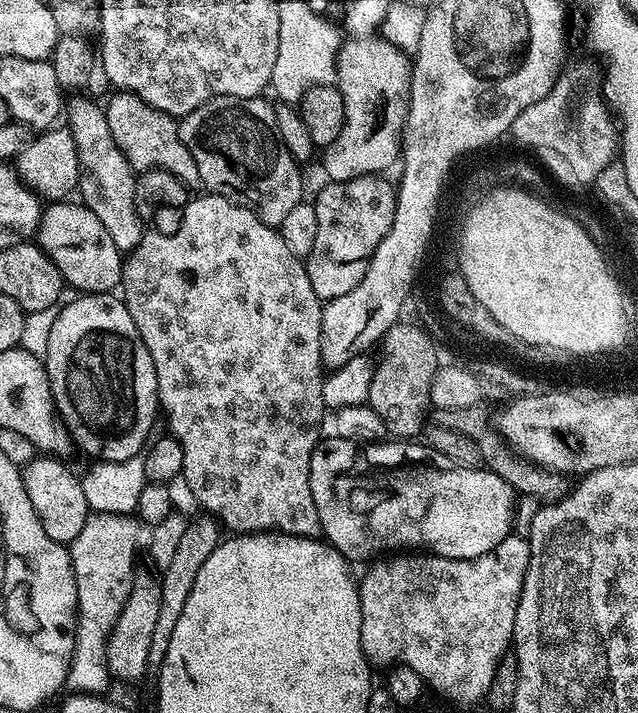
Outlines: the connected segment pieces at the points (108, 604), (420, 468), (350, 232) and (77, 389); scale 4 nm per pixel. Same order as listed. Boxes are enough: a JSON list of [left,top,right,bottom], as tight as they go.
[[68,513,153,693],[312,439,514,562],[306,175,396,302],[42,292,161,463]]

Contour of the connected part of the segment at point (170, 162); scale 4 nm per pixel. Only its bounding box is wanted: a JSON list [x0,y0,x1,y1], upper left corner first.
[104,91,201,190]

